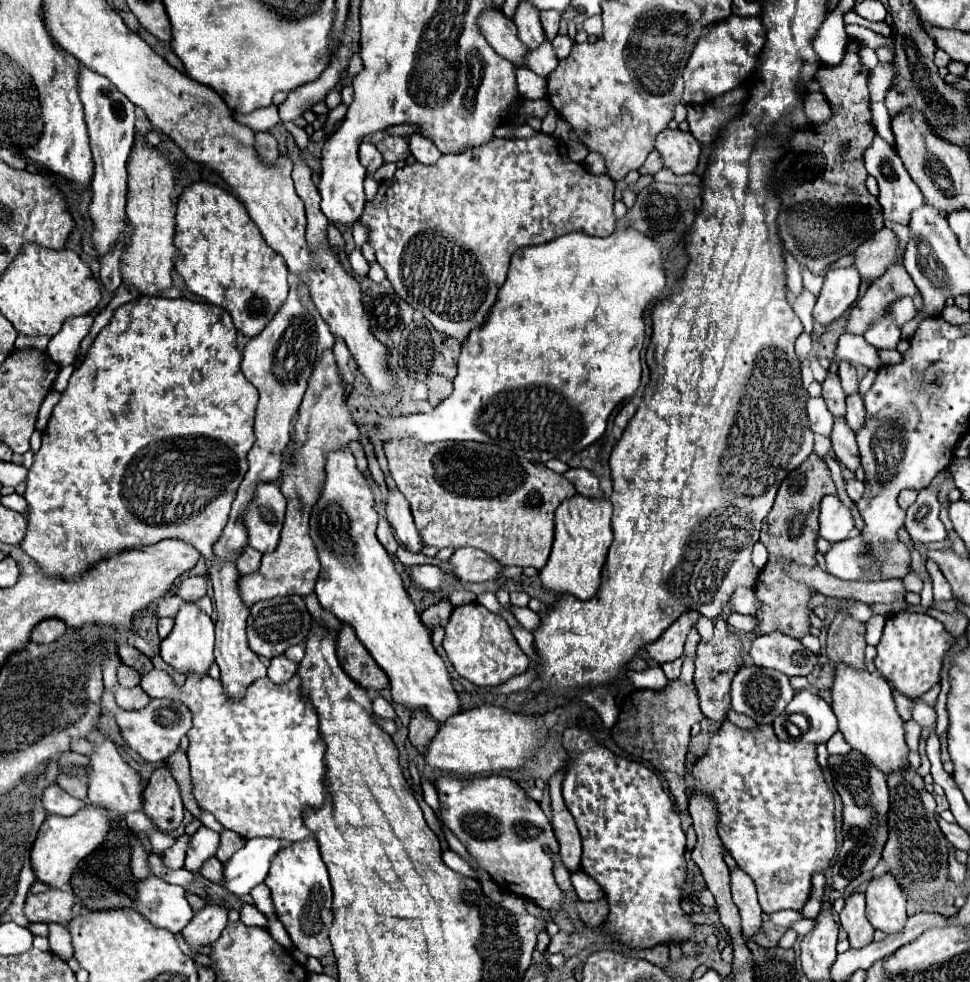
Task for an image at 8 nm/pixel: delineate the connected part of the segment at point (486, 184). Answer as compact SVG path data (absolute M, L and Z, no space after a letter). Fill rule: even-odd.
M538 132L532 138L518 138L512 142L490 142L490 144L484 144L480 148L470 148L470 150L460 154L442 154L440 160L432 166L414 162L410 166L396 170L392 180L380 182L376 196L366 202L366 208L364 208L364 214L360 216L360 222L364 226L368 226L368 244L374 248L376 262L384 268L384 272L386 272L388 280L392 282L394 290L398 292L398 296L404 298L414 310L422 312L424 318L438 332L444 332L444 334L456 338L458 342L464 342L468 338L470 330L474 330L486 322L486 316L496 302L496 294L506 280L506 272L510 266L512 252L516 252L518 248L524 248L524 246L546 244L554 238L560 238L560 236L564 236L568 232L576 232L576 230L586 232L590 236L610 236L614 232L614 222L616 222L612 208L614 208L614 182L606 174L594 176L594 174L586 172L582 164L576 164L568 158L566 146L562 142L558 142L554 136Z

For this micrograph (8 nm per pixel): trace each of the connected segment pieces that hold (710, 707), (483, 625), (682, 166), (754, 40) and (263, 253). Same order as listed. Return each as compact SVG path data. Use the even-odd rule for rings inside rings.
M728 604L726 610L714 622L714 638L710 642L700 640L698 656L696 656L696 672L694 672L694 686L698 690L700 708L706 718L714 722L724 722L730 710L730 678L734 678L734 670L742 666L742 642L738 634L728 630L728 616L732 614L732 606Z
M470 602L452 610L452 616L446 624L446 636L442 642L448 660L452 662L454 670L470 680L476 686L498 686L510 680L516 674L522 674L530 668L528 656L516 644L516 638L504 618L486 610L478 602Z
M666 128L656 138L656 150L662 156L664 166L670 168L674 174L690 174L698 166L702 148L690 132Z
M730 16L718 24L708 26L698 38L694 52L684 68L684 102L700 104L708 98L712 100L716 96L722 96L728 90L750 80L758 64L756 56L762 52L764 44L766 28L756 16Z
M196 182L182 192L176 210L174 246L178 250L174 266L176 272L184 278L186 288L196 296L202 296L206 302L228 310L236 330L248 338L264 330L264 326L270 322L270 318L278 312L278 308L284 304L288 296L286 264L282 262L282 258L278 258L278 254L274 254L272 248L268 248L258 226L250 220L246 208L224 188Z

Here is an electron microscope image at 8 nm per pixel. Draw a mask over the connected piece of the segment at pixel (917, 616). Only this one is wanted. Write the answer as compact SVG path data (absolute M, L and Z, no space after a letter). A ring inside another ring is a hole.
M926 612L894 614L886 618L882 640L876 646L878 654L874 658L874 664L880 674L892 680L896 690L906 694L908 698L918 698L940 682L942 658L952 644L954 644L952 634L946 632L942 622L932 618L930 614Z

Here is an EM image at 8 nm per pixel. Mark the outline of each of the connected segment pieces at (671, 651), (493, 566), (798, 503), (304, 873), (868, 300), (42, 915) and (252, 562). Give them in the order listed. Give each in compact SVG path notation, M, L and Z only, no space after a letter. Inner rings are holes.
M682 614L668 630L662 632L662 636L658 640L654 640L654 642L650 642L650 646L646 646L646 652L658 664L672 662L672 660L680 658L684 652L684 642L686 642L690 628L692 628L690 616Z
M458 548L450 558L456 574L462 582L486 582L496 580L502 574L502 564L494 562L490 554L480 548Z
M810 454L802 466L792 470L780 484L776 502L770 510L770 514L762 522L760 542L768 550L768 564L760 570L758 582L754 586L756 598L760 602L760 610L756 612L758 626L754 634L770 634L774 630L780 630L792 638L804 638L810 632L810 598L816 594L816 590L810 590L810 586L796 582L788 574L788 566L816 566L816 540L818 540L818 514L820 514L820 500L826 494L836 494L836 486L832 482L830 470L822 458L816 454Z
M306 838L300 842L292 842L274 858L274 866L270 866L270 874L264 882L272 892L274 914L284 924L288 936L294 946L306 956L322 958L332 952L332 944L328 938L330 926L334 922L332 916L332 888L326 864L322 862L318 844L314 838Z
M888 222L886 226L890 226L890 228L894 230L896 238L898 238L898 256L896 256L896 260L886 268L886 272L884 272L878 280L872 282L872 286L866 290L864 298L860 298L860 300L850 308L848 326L846 326L846 332L850 332L850 334L864 334L864 332L884 314L884 308L886 308L890 302L894 302L894 298L898 298L898 296L910 296L910 298L912 298L912 296L918 294L918 288L914 286L910 274L906 272L906 268L904 268L904 264L902 264L904 250L906 250L906 244L908 244L908 240L910 240L910 228L908 228L908 226L902 226L902 224L892 224L892 222Z
M48 888L42 894L28 894L24 914L30 922L58 922L68 924L68 918L72 918L72 904L76 902L76 896L72 888Z
M246 546L246 550L240 554L240 558L236 558L240 574L244 576L244 574L252 574L252 572L256 572L256 570L260 568L260 558L262 558L262 554L260 554L258 550Z

